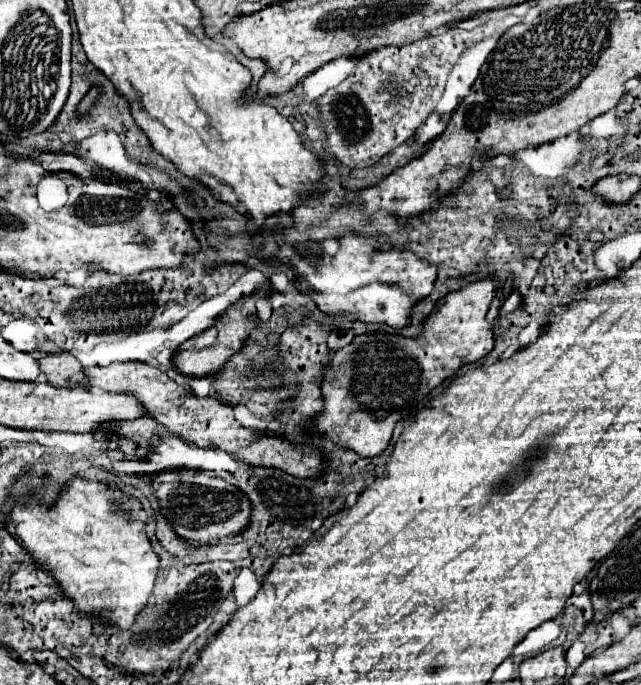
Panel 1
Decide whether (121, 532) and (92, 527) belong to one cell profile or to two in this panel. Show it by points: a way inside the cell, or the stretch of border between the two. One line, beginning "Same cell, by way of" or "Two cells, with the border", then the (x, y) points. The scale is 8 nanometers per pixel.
Same cell, by way of (110, 527)

